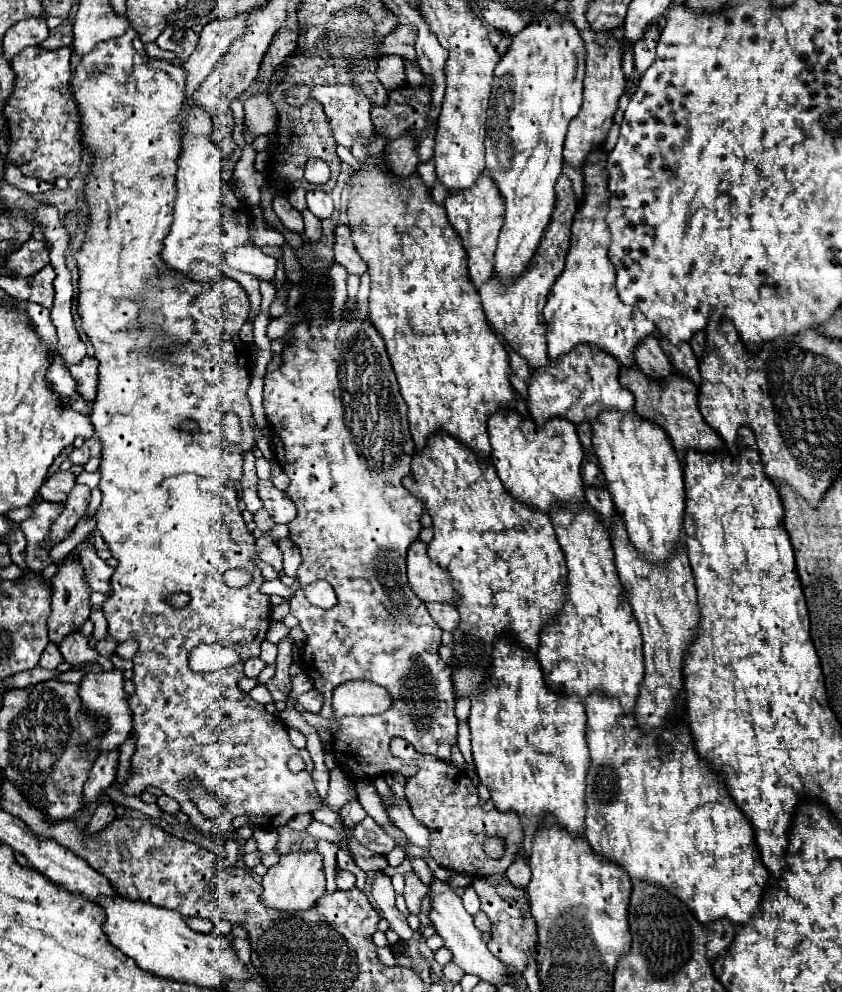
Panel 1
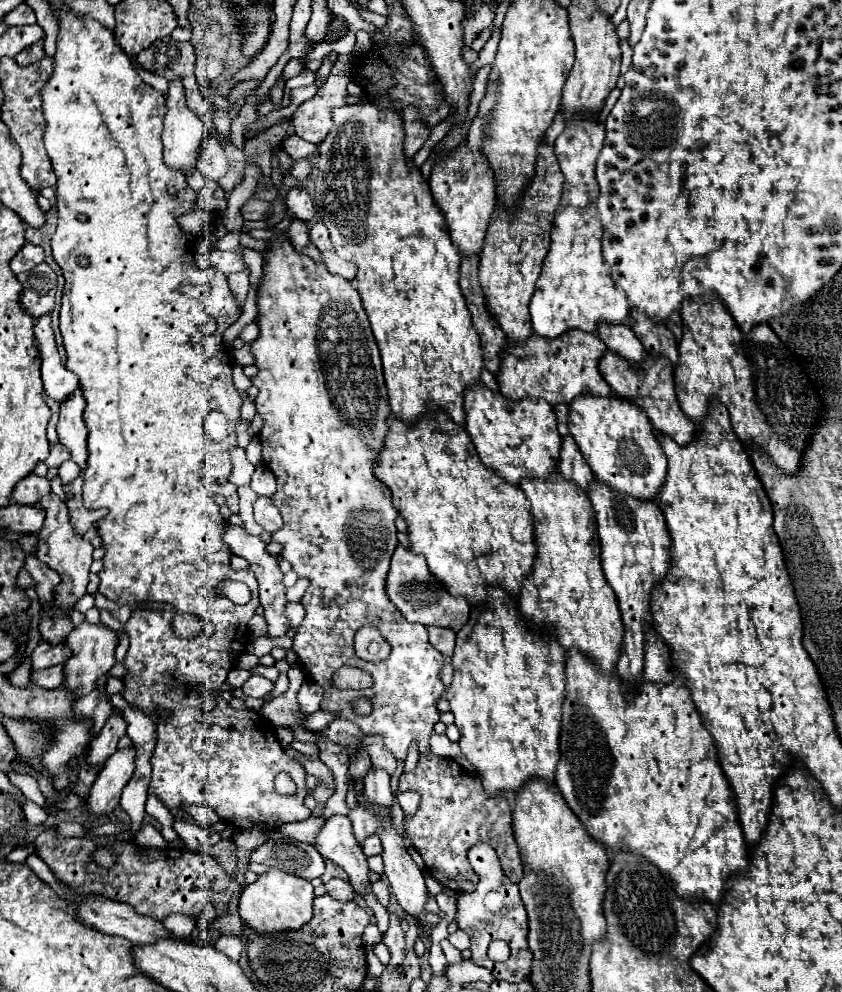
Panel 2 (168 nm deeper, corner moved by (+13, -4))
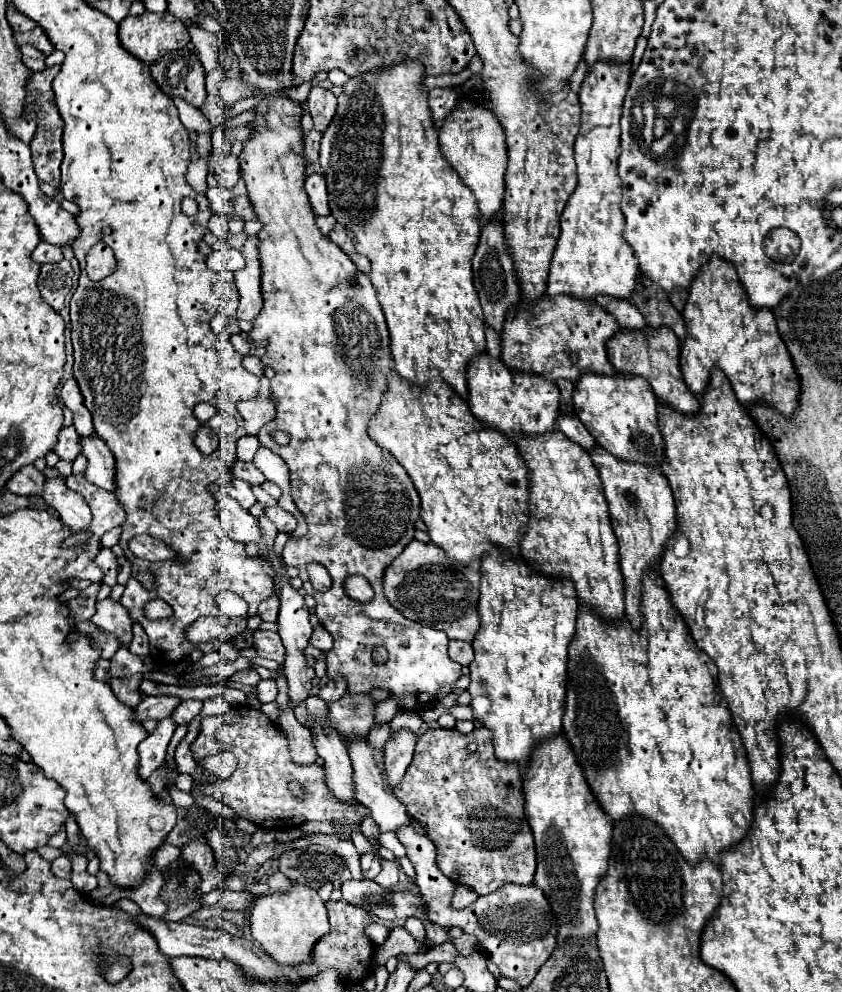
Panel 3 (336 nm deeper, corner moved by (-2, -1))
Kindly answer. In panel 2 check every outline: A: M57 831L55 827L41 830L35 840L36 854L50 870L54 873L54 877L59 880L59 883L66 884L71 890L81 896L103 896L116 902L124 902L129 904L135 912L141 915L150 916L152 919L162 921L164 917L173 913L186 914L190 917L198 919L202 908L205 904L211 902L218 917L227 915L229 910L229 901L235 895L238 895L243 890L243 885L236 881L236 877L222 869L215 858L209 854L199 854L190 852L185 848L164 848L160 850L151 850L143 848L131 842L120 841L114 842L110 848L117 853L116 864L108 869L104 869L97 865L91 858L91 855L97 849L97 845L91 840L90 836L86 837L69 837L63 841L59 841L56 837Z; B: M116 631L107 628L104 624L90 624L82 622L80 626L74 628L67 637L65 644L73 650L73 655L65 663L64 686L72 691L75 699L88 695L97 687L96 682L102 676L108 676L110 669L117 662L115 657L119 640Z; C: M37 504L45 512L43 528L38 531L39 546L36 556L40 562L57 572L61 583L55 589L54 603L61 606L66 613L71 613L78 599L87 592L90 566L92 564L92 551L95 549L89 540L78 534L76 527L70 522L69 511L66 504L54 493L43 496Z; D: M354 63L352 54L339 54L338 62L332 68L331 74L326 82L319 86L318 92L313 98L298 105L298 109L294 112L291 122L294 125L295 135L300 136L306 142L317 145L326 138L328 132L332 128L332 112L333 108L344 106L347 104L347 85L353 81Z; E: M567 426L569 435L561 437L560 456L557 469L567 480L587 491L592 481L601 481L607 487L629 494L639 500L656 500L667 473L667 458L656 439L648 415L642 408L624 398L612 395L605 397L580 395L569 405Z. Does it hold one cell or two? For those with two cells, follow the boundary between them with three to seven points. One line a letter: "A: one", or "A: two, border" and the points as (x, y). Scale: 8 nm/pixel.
A: one
B: one
C: one
D: one
E: two, border (569, 435), (573, 438), (596, 479)

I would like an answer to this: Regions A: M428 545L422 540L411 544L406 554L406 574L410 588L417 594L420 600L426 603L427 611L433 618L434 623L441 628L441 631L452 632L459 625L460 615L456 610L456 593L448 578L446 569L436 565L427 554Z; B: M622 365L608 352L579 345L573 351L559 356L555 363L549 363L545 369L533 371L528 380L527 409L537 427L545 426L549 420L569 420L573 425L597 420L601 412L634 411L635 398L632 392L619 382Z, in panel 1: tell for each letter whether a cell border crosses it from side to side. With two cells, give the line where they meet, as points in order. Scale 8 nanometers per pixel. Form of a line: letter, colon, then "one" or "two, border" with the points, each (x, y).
A: two, border (426, 603), (438, 600), (455, 606)
B: one

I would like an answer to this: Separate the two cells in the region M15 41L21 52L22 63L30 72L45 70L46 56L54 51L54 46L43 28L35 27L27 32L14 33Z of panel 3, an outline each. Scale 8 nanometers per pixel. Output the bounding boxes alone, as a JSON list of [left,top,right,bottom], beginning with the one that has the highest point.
[[14,26,54,56],[18,45,48,72]]

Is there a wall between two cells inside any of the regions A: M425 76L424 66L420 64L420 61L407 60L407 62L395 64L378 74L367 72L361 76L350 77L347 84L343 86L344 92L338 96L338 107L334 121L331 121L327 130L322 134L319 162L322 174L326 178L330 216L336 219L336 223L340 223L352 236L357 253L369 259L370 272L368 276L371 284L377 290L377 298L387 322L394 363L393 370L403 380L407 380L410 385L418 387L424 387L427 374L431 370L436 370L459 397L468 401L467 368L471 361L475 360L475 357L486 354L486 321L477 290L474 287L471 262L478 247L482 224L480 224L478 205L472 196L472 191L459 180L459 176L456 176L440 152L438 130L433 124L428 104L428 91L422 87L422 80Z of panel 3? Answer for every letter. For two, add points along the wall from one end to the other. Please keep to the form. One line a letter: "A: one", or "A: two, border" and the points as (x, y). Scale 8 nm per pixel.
A: one

